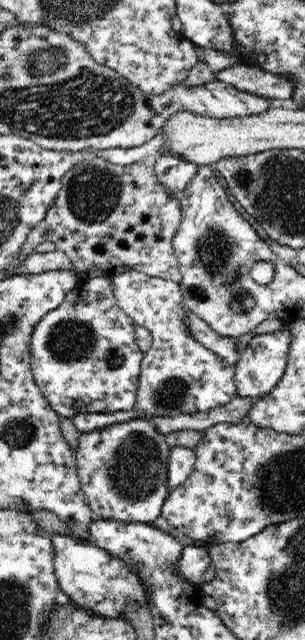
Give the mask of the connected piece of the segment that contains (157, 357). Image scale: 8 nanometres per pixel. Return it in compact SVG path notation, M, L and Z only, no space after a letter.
M137 271L119 273L111 279L118 307L134 320L135 325L149 329L153 335L153 344L141 360L136 396L138 410L145 412L147 417L173 418L217 409L231 402L231 396L237 396L234 365L190 336L184 324L187 309L180 283Z

